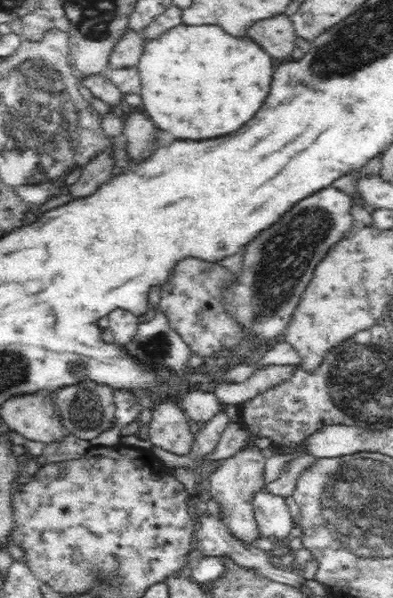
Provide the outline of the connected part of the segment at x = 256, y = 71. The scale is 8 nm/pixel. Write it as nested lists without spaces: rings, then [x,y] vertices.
[[[181,24],[177,25],[177,27],[168,29],[158,38],[148,40],[143,49],[143,53],[141,54],[139,63],[137,63],[135,67],[140,73],[140,96],[143,103],[142,111],[147,113],[150,121],[152,121],[154,125],[157,125],[159,130],[163,129],[163,131],[173,133],[177,140],[213,139],[227,135],[232,131],[237,131],[240,128],[239,125],[243,125],[245,121],[249,121],[249,119],[255,115],[255,111],[261,107],[263,99],[265,99],[265,97],[267,97],[267,93],[269,93],[269,83],[271,83],[271,75],[273,75],[273,61],[271,61],[271,57],[269,57],[269,55],[267,55],[267,53],[265,53],[265,51],[263,51],[257,43],[253,43],[251,39],[235,39],[235,37],[227,35],[227,33],[223,31],[222,27],[217,27],[217,25],[213,24]]]

